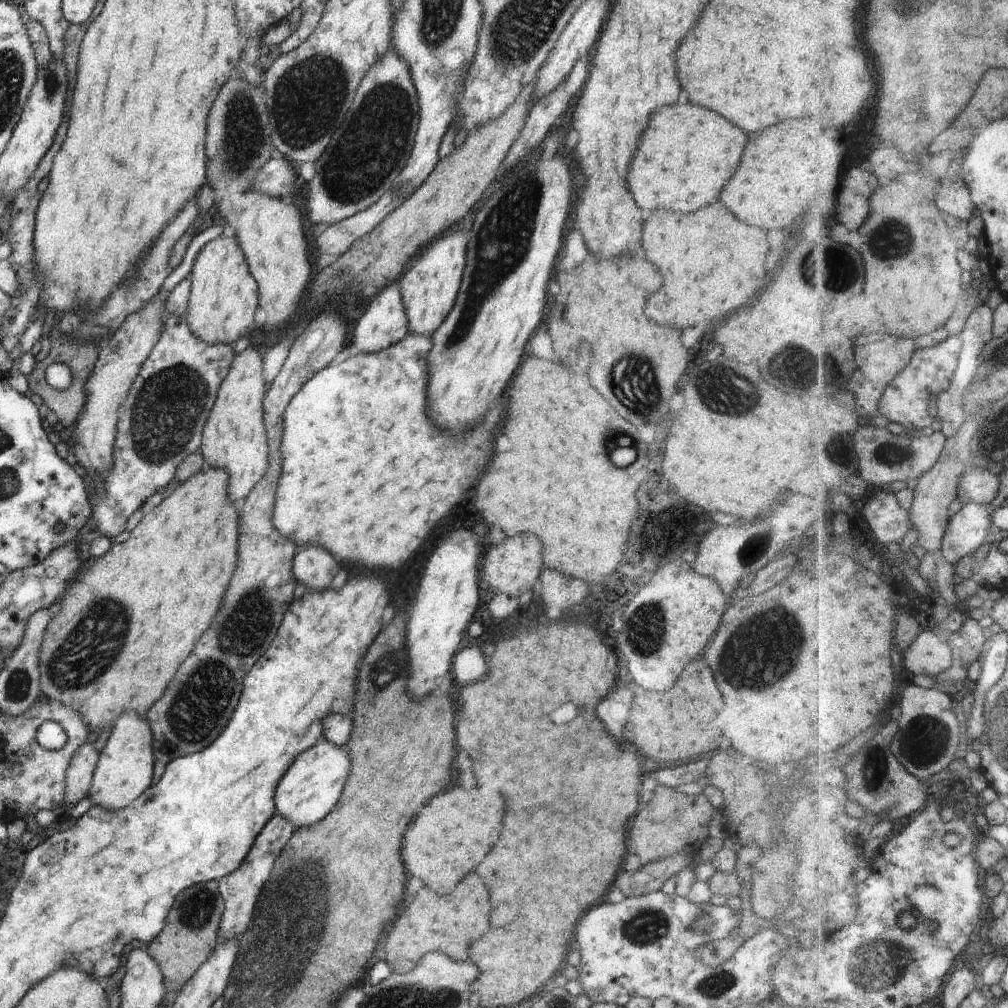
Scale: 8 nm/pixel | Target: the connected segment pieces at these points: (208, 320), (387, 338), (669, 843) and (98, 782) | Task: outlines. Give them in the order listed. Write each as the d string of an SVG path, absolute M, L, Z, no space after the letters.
M226 232L206 243L195 258L187 304L187 323L191 333L206 344L234 346L241 336L254 331L254 311L259 305L259 286L250 274L237 238Z
M398 282L380 290L356 322L353 344L361 353L377 353L410 334Z
M658 785L652 800L644 804L644 810L632 822L632 828L626 832L629 854L637 854L641 864L660 860L681 852L686 844L700 846L708 838L708 822L712 818L712 803L700 793L685 795L670 787Z
M123 714L110 731L110 737L99 754L88 797L92 806L118 810L132 804L153 782L153 738L148 719Z

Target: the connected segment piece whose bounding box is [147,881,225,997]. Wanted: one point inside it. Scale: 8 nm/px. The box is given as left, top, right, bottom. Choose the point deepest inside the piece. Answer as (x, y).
(187, 941)

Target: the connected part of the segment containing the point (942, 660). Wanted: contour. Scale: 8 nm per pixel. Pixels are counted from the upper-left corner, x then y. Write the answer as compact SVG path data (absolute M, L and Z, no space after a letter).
M924 631L906 652L906 668L914 675L940 676L954 664L948 638L936 631Z

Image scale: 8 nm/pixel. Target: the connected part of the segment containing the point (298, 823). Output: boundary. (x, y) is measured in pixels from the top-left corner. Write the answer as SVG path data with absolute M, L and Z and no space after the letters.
M321 738L312 748L299 754L284 773L274 793L275 812L292 823L295 830L315 825L336 806L351 768L347 750Z

